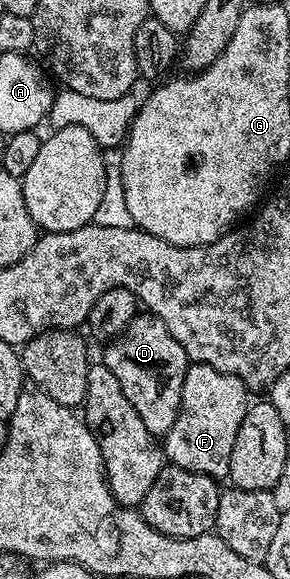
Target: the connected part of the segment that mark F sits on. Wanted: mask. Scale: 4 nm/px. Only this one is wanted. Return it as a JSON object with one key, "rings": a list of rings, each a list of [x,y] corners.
{"rings":[[[192,363],[182,385],[182,401],[178,409],[178,417],[162,439],[165,460],[173,467],[181,467],[199,475],[208,475],[217,481],[227,480],[230,453],[234,453],[234,437],[238,437],[238,425],[242,425],[242,417],[246,417],[250,406],[248,395],[250,395],[249,388],[245,387],[244,382],[238,377],[230,373],[222,373],[210,365]]]}

